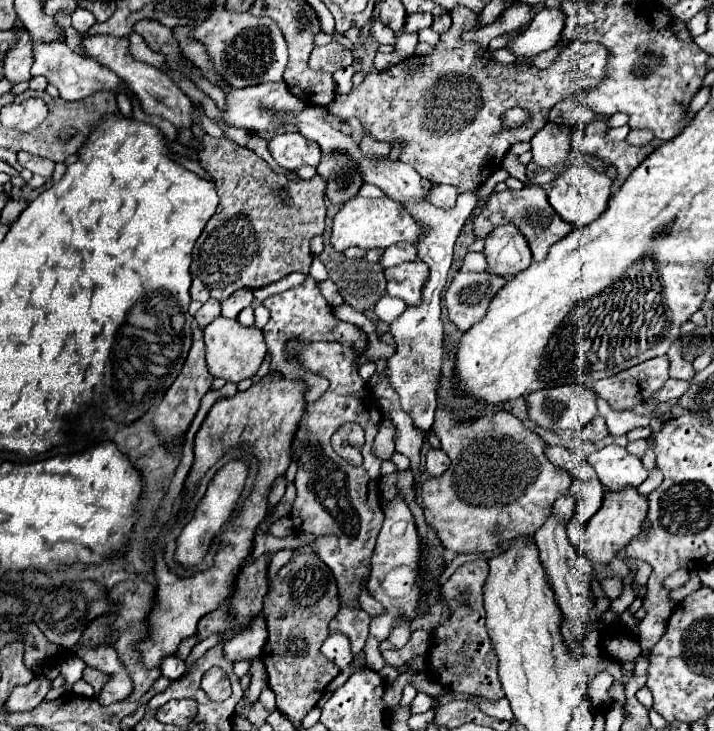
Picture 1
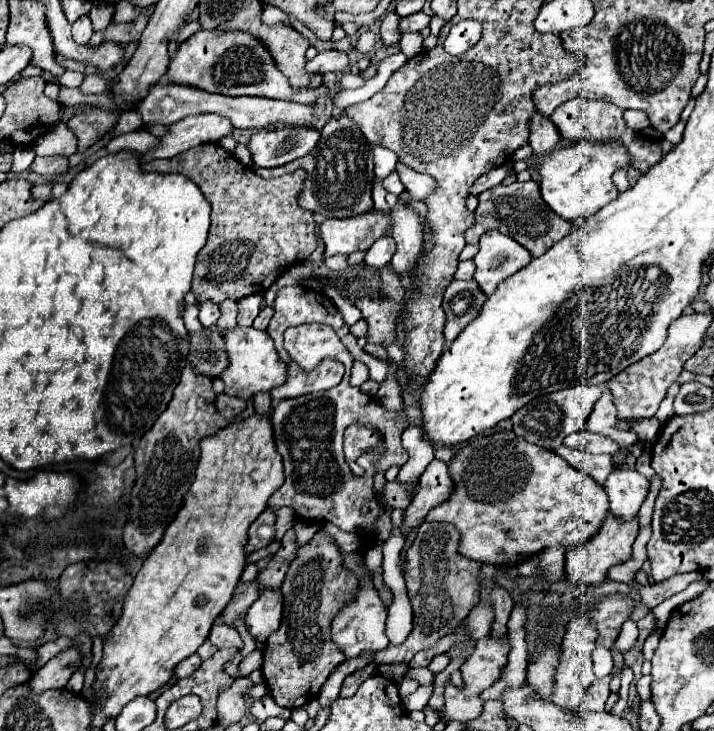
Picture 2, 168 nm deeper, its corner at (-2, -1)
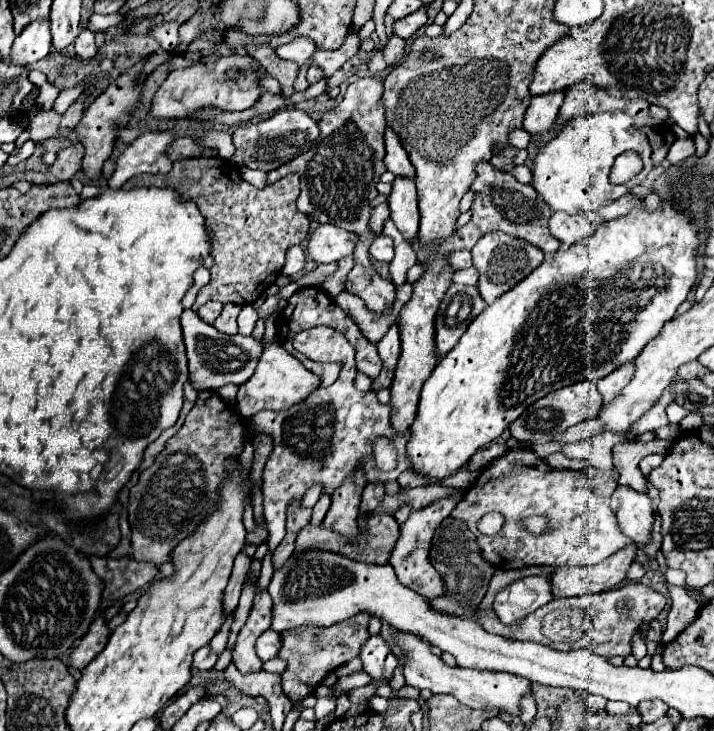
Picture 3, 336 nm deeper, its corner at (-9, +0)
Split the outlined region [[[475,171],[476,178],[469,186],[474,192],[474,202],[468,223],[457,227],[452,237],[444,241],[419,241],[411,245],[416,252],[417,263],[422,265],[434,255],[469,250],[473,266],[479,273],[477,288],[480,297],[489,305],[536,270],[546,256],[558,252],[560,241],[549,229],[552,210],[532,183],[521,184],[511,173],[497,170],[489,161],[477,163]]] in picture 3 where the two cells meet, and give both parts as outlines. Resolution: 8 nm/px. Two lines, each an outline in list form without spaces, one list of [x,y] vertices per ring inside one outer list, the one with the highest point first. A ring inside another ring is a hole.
[[[481,161],[475,167],[476,178],[470,184],[470,191],[474,192],[471,217],[468,223],[457,227],[452,237],[444,241],[431,243],[414,242],[412,248],[416,252],[417,263],[424,265],[424,262],[434,255],[449,255],[452,252],[471,250],[476,242],[479,242],[489,232],[501,231],[514,238],[521,238],[530,244],[540,248],[546,256],[559,251],[560,241],[552,236],[549,229],[549,221],[552,217],[552,210],[536,189],[530,184],[521,184],[509,172],[497,170],[491,166],[489,161]]]
[[[501,231],[489,232],[489,234],[484,235],[471,248],[470,253],[473,266],[479,273],[477,288],[480,297],[487,305],[492,304],[504,293],[512,290],[514,286],[536,270],[542,264],[542,261],[546,259],[545,253],[534,244],[525,242],[521,238],[514,238]]]

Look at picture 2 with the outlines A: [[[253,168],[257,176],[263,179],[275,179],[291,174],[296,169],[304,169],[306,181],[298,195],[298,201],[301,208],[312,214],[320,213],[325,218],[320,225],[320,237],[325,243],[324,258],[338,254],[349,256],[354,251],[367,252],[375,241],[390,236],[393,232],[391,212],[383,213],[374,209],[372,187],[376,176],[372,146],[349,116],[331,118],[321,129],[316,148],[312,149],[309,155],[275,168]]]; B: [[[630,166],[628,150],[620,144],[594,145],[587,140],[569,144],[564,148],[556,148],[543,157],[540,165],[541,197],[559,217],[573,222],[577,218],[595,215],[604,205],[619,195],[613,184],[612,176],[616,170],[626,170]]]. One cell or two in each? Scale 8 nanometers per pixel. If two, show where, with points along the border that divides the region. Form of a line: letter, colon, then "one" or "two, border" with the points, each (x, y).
A: two, border (373, 208), (358, 215), (325, 218)
B: one

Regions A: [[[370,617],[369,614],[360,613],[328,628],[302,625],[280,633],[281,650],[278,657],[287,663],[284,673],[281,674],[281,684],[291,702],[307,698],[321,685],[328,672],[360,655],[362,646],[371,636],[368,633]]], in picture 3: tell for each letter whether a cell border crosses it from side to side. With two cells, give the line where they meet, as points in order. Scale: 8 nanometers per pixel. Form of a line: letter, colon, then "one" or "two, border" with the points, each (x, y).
A: one

